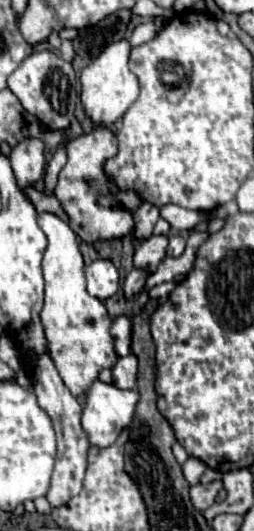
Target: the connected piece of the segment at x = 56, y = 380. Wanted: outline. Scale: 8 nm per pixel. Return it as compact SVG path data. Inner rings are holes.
M28 353L26 361L28 361L30 369L32 369L34 393L36 393L38 405L52 419L52 425L54 425L54 431L56 431L56 439L58 439L56 463L54 463L54 471L52 471L50 489L48 489L48 495L46 495L50 507L56 509L60 505L66 505L82 489L82 479L84 479L84 471L86 471L86 453L88 453L90 445L88 445L86 433L82 431L82 425L80 425L82 407L76 401L76 397L72 397L72 393L62 383L62 379L60 379L52 359L48 357L48 353Z

